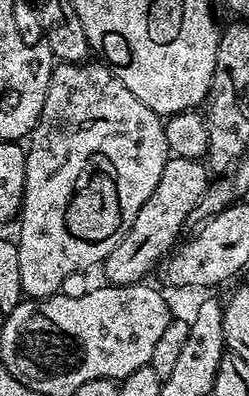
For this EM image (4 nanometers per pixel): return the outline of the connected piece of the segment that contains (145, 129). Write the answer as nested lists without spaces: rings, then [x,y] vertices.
[[[97,62],[98,64],[90,63],[55,63],[48,82],[48,94],[44,98],[44,110],[40,114],[38,125],[34,127],[34,131],[28,137],[30,149],[24,153],[26,190],[20,209],[22,229],[19,230],[18,236],[16,235],[16,243],[20,254],[20,282],[22,283],[22,290],[30,298],[53,296],[61,289],[64,278],[68,278],[68,274],[90,270],[93,264],[101,265],[105,261],[106,255],[118,245],[120,238],[124,238],[124,234],[132,226],[140,206],[144,206],[144,202],[148,200],[152,190],[158,185],[160,174],[164,172],[164,166],[172,155],[168,142],[164,138],[163,117],[159,116],[144,102],[140,102],[140,98],[136,98],[136,94],[132,94],[132,90],[128,90],[128,86],[124,86],[124,82],[120,82],[120,78],[115,74],[113,68],[102,62]]]

